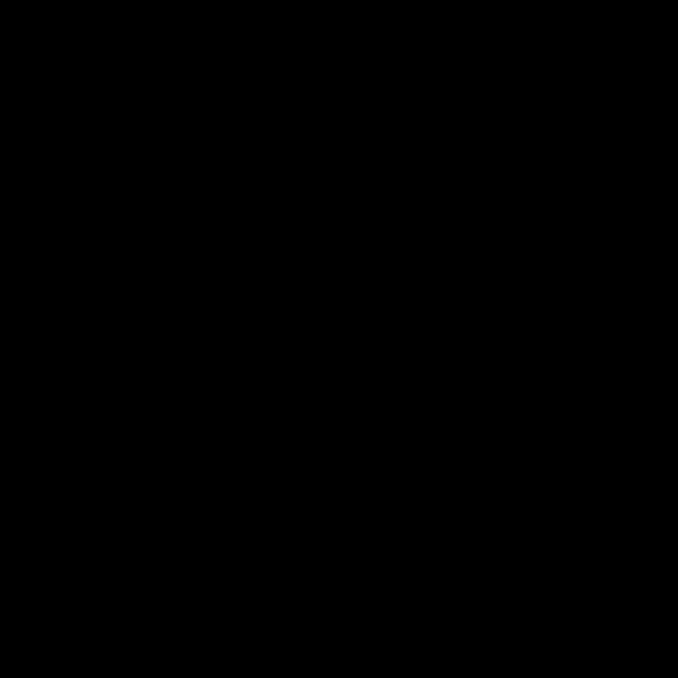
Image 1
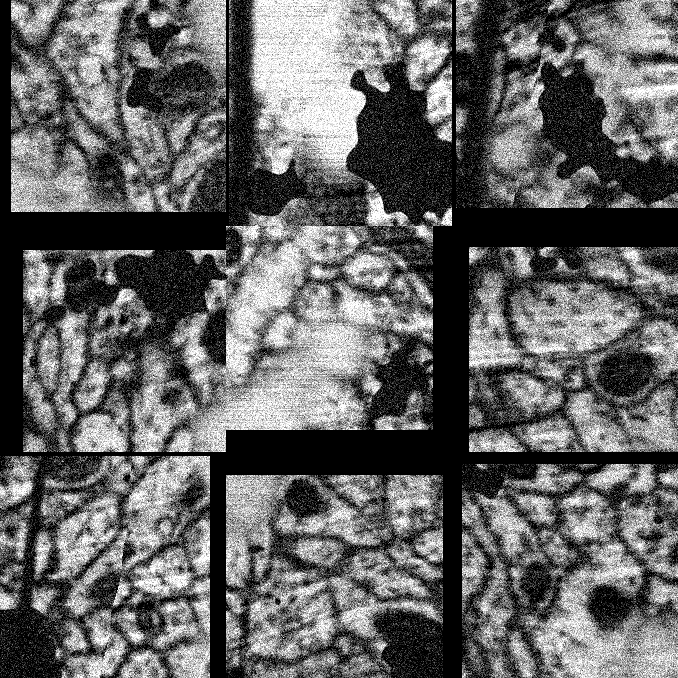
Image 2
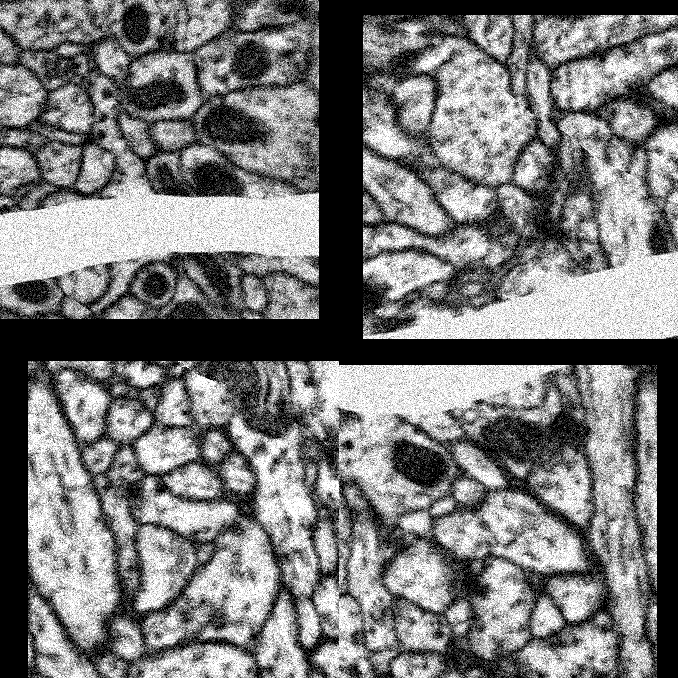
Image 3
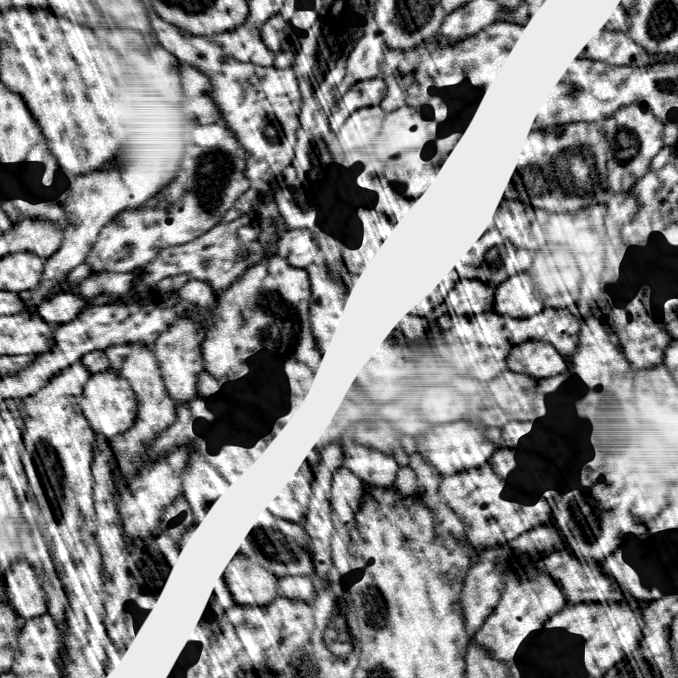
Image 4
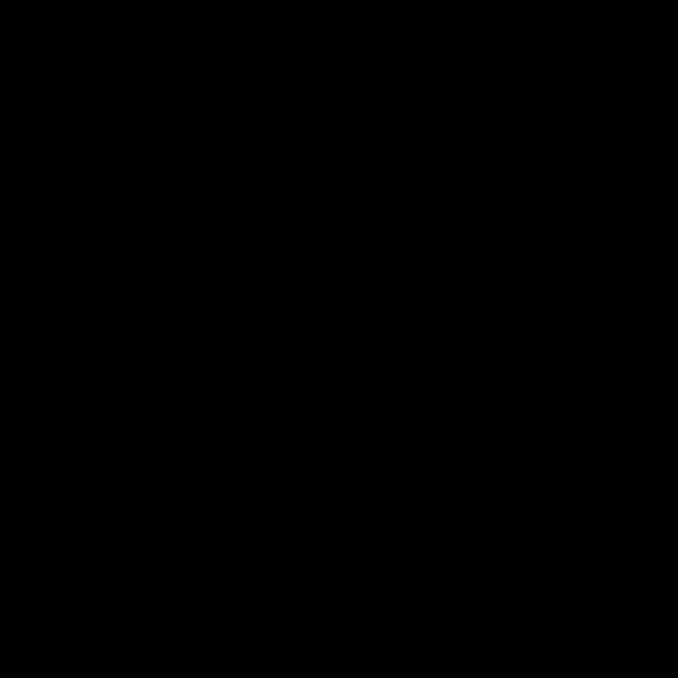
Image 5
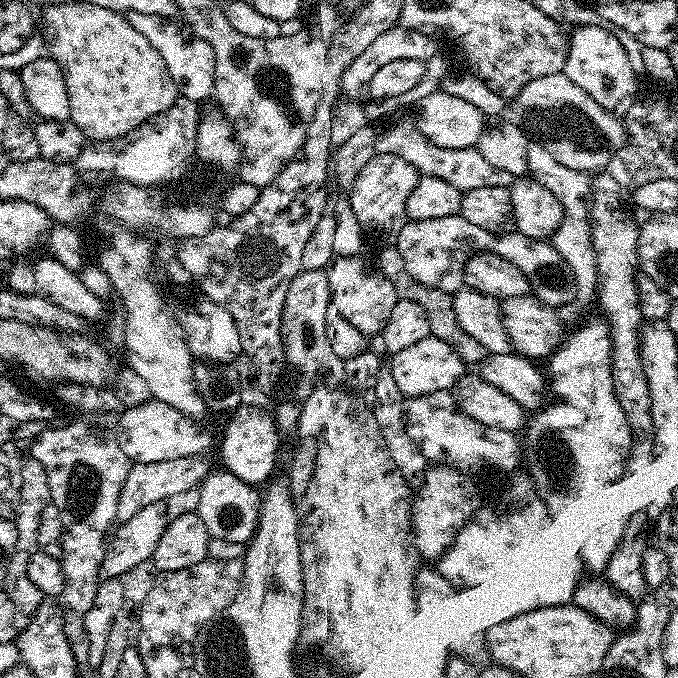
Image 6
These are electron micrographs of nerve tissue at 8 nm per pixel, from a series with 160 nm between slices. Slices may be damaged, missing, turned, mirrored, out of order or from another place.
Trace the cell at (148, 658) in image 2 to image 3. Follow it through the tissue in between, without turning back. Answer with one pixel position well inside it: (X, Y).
(15, 173)

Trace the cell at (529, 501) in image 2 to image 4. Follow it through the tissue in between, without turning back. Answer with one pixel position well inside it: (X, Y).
(115, 1)

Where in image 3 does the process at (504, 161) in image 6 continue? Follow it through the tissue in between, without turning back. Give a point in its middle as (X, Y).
(70, 110)

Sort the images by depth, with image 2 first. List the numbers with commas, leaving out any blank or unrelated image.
2, 4, 6, 3

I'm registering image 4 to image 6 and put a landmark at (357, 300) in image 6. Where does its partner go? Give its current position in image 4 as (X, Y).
(385, 373)

